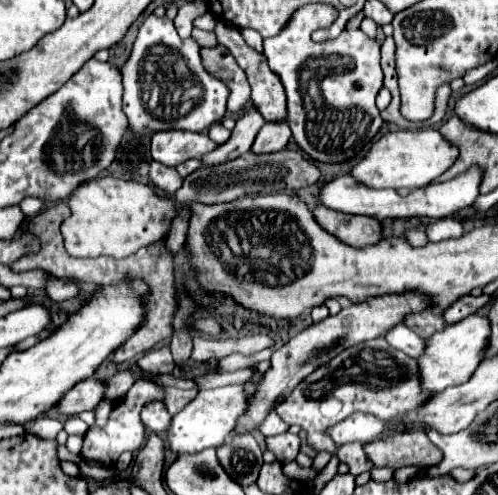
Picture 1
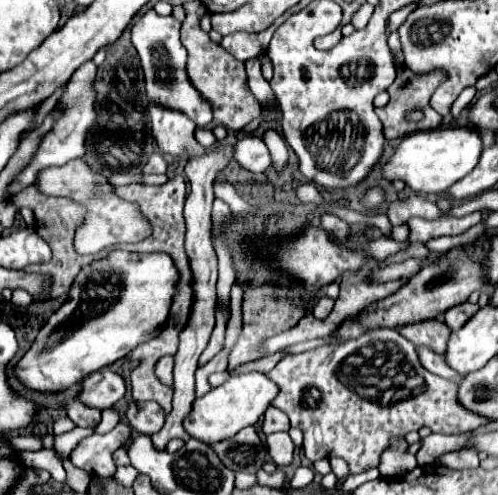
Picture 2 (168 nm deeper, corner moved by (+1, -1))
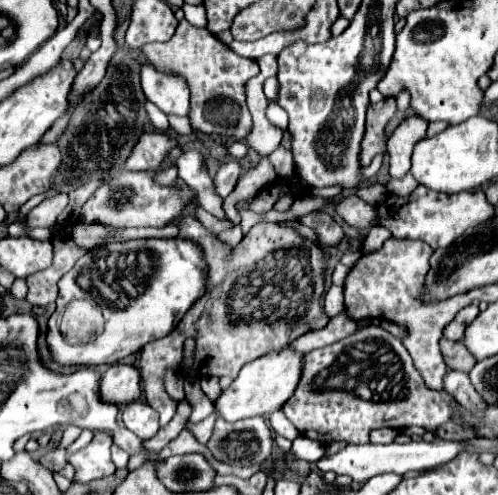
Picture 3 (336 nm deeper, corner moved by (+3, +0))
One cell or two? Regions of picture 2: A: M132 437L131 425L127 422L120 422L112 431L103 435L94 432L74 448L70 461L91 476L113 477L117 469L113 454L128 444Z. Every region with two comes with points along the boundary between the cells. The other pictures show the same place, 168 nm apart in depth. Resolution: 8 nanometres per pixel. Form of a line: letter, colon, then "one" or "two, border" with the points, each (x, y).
A: one

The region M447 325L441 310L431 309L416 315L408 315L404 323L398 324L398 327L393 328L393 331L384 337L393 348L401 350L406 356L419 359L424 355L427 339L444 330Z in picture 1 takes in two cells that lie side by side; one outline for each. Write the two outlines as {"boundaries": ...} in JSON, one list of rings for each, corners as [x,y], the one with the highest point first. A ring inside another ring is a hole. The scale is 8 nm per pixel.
{"boundaries":[[[[431,309],[429,311],[408,315],[404,324],[412,328],[413,332],[418,334],[422,340],[431,338],[433,334],[444,330],[448,324],[443,319],[441,310]]],[[[404,323],[398,324],[398,327],[393,328],[393,331],[388,332],[388,335],[384,335],[384,337],[393,348],[401,350],[411,358],[419,359],[426,350],[426,340],[422,340],[418,334],[413,332],[412,328]]]]}

